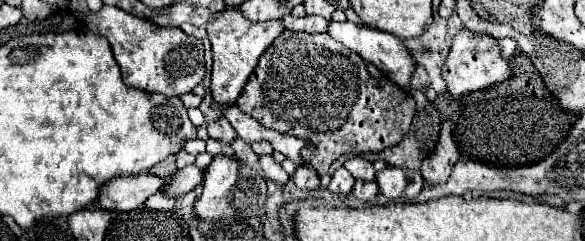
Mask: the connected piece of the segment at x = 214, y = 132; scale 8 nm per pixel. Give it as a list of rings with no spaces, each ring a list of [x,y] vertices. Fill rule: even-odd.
[[[225,117],[211,121],[211,123],[207,125],[207,129],[209,129],[209,137],[219,139],[219,141],[225,141],[225,143],[233,143],[233,139],[235,139],[235,135],[237,135],[235,129],[231,127],[231,123],[229,123]]]

